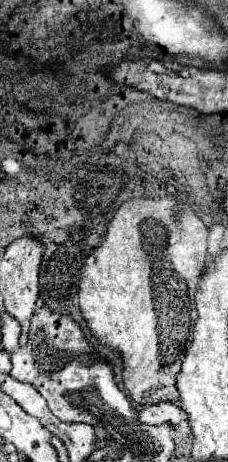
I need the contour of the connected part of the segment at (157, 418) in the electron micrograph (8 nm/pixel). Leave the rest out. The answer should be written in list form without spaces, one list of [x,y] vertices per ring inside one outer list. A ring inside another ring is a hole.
[[[161,403],[161,405],[149,405],[137,411],[137,419],[149,425],[163,425],[163,423],[179,425],[187,417],[185,417],[185,411],[177,403]]]

